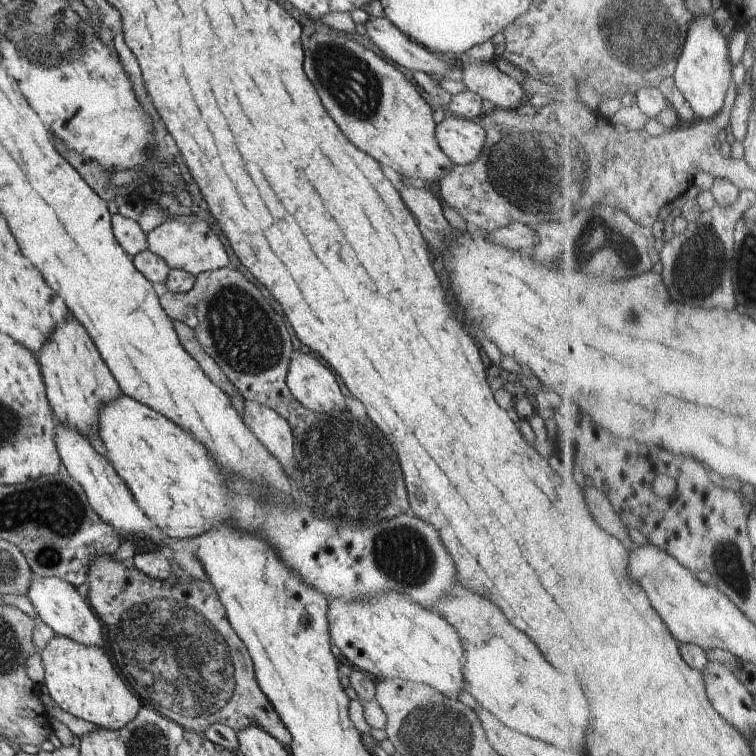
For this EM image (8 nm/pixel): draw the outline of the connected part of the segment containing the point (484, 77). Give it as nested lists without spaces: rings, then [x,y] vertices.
[[[460,58],[457,65],[462,70],[462,80],[468,91],[490,100],[497,108],[514,111],[525,102],[527,94],[520,83],[502,73],[496,64]]]

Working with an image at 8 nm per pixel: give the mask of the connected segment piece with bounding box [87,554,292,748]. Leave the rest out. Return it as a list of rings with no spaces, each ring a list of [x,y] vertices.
[[[108,554],[96,556],[96,558],[92,560],[92,564],[90,564],[90,568],[88,568],[87,581],[89,586],[87,597],[90,600],[91,607],[97,613],[100,620],[102,620],[104,626],[106,626],[106,630],[108,630],[108,646],[111,646],[112,654],[114,654],[114,658],[116,658],[116,666],[118,666],[118,670],[120,670],[120,676],[127,677],[127,680],[132,686],[132,692],[136,692],[136,696],[142,698],[141,700],[144,706],[150,706],[150,708],[158,710],[162,716],[174,720],[174,722],[180,724],[183,729],[200,734],[203,734],[208,726],[212,726],[212,724],[216,723],[228,725],[236,732],[238,732],[238,730],[244,730],[244,728],[248,728],[248,726],[252,726],[252,724],[256,724],[256,726],[260,726],[264,732],[268,732],[268,734],[276,738],[278,742],[287,748],[289,747],[289,744],[292,742],[291,734],[288,732],[286,726],[282,724],[282,720],[280,720],[278,713],[274,710],[273,704],[258,686],[250,653],[244,642],[240,640],[240,636],[234,632],[228,620],[224,605],[221,603],[216,589],[210,582],[194,579],[194,584],[192,585],[188,583],[177,583],[172,587],[168,579],[154,580],[154,578],[146,576],[144,572],[140,572],[136,566],[128,567],[122,561],[115,560],[112,555]]]

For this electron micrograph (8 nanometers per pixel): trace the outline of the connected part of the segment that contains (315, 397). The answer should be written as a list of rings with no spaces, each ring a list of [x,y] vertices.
[[[292,354],[286,384],[292,396],[318,414],[343,412],[346,400],[332,372],[312,354]]]

